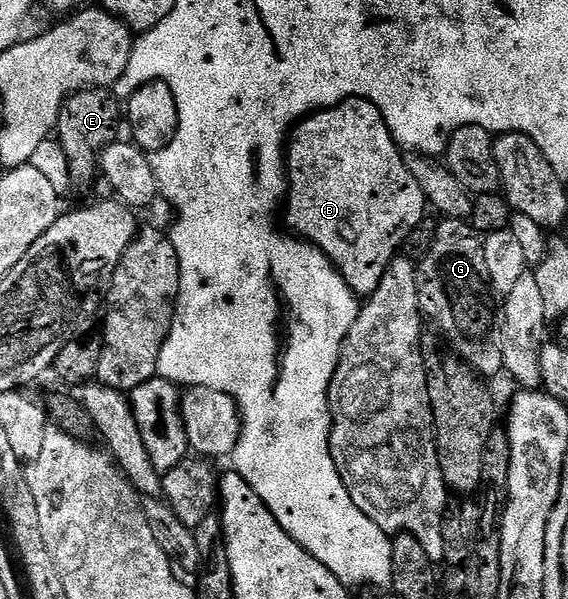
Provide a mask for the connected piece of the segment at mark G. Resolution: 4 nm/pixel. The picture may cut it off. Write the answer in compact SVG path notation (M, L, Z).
M464 220L440 221L437 233L433 236L433 245L429 253L417 264L417 285L419 286L419 306L422 317L434 320L445 331L444 339L448 347L456 352L474 372L485 370L485 378L495 378L502 375L505 363L503 362L503 350L500 339L494 338L495 329L499 324L499 308L493 305L495 293L489 287L489 275L483 258L485 245L482 237L474 232L472 223Z

